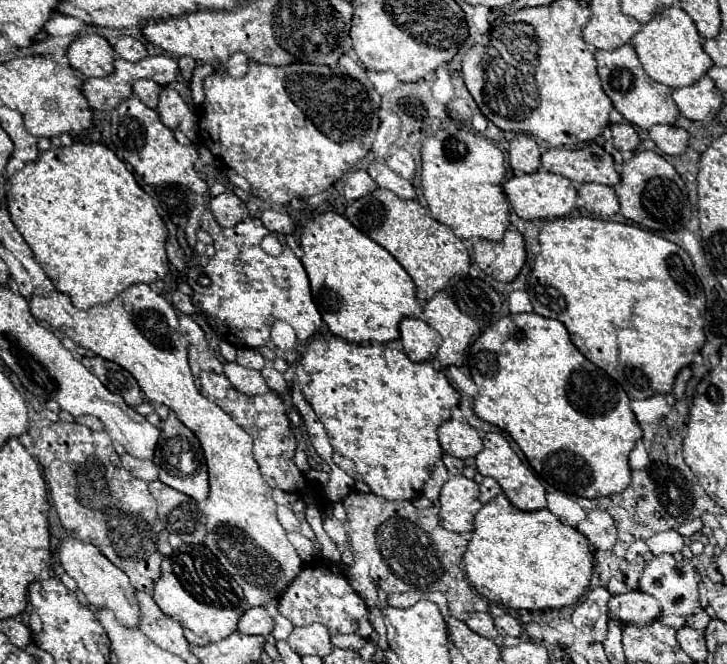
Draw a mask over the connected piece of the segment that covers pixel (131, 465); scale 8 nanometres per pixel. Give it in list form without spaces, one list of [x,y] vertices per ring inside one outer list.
[[[123,453],[121,455],[121,465],[133,475],[133,477],[139,477],[143,481],[153,481],[157,479],[157,467],[153,465],[151,459],[139,459],[139,457],[133,457],[131,453]]]

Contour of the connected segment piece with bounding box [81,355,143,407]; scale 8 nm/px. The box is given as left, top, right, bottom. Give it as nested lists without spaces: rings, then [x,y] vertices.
[[[95,355],[83,357],[81,361],[93,375],[97,375],[101,379],[101,383],[109,391],[121,395],[129,407],[135,407],[137,403],[143,401],[135,377],[129,371],[125,371],[123,367],[119,367],[117,363],[111,363],[107,359],[101,359],[101,357],[95,357]]]

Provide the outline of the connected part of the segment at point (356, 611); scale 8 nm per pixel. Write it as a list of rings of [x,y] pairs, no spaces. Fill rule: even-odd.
[[[303,565],[297,577],[283,589],[275,601],[277,611],[287,617],[293,625],[321,623],[327,627],[329,635],[339,633],[359,633],[371,637],[373,629],[367,621],[367,605],[361,595],[351,587],[347,575],[337,565]]]

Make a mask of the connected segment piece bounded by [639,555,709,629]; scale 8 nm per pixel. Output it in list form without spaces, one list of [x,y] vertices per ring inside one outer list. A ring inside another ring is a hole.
[[[673,555],[653,557],[653,559],[643,567],[643,571],[641,571],[639,587],[661,601],[665,615],[685,615],[685,617],[689,619],[689,625],[691,625],[691,627],[705,629],[709,617],[707,617],[707,613],[705,613],[703,609],[699,609],[695,569],[693,569],[693,565],[691,565],[689,561],[681,561],[681,563],[679,563]]]

